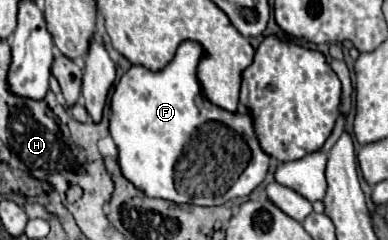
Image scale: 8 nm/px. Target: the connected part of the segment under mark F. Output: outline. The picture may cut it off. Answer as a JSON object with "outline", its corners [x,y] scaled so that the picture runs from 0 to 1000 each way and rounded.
{"outline":[[[503,171],[461,188],[451,246],[415,296],[394,304],[363,271],[343,271],[296,354],[286,396],[281,546],[307,621],[302,671],[317,738],[343,763],[379,821],[430,829],[446,846],[492,854],[575,854],[606,821],[637,821],[678,746],[693,704],[693,654],[673,638],[652,554],[642,471],[590,471],[534,421],[508,338],[508,254],[523,204]]]}

